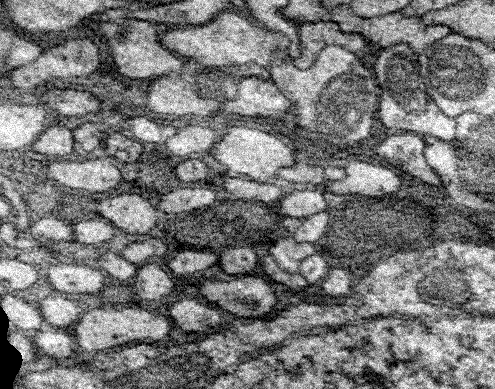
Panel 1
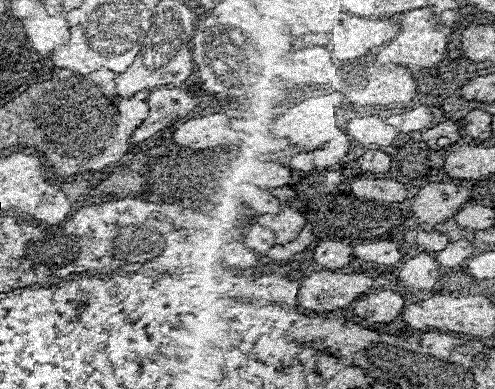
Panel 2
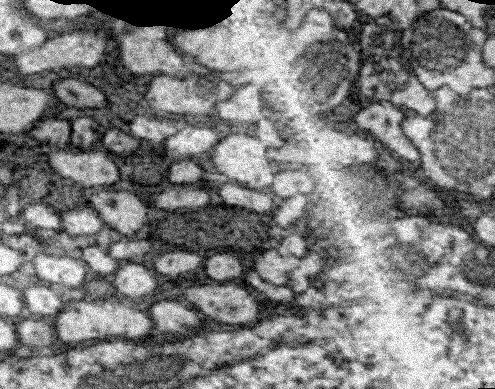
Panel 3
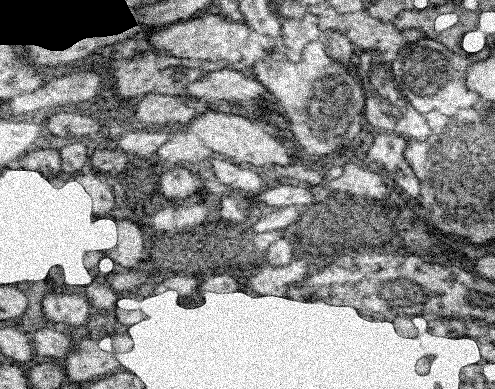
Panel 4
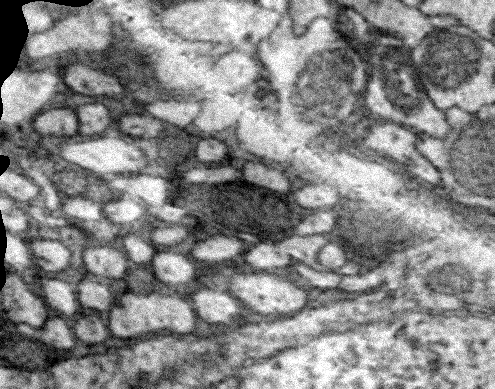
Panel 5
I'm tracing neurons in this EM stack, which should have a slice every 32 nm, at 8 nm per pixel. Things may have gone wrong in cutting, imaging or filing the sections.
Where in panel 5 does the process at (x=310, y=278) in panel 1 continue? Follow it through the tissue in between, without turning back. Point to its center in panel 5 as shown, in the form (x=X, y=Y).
(x=333, y=257)

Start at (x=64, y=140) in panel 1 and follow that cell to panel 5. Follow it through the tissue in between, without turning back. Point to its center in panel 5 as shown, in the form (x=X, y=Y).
(x=52, y=123)

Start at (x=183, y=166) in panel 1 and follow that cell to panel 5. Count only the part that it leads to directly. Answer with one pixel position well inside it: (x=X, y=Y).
(x=209, y=151)

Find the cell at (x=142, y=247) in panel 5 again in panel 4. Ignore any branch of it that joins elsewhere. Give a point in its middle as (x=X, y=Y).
(x=104, y=297)

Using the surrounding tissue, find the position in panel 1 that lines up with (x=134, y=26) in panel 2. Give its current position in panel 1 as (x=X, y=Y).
(x=435, y=71)

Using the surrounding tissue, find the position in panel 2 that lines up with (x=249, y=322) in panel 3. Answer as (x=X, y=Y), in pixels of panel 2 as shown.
(x=303, y=309)

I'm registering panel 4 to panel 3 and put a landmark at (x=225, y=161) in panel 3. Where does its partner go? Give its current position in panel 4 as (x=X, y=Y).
(x=203, y=133)

